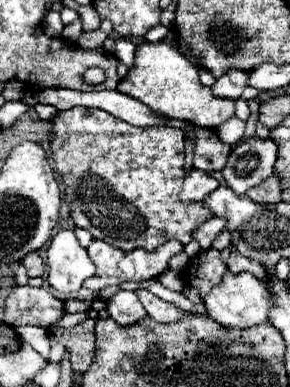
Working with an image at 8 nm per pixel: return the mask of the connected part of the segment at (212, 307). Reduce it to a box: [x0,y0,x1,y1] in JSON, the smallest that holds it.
[203,272,269,328]

